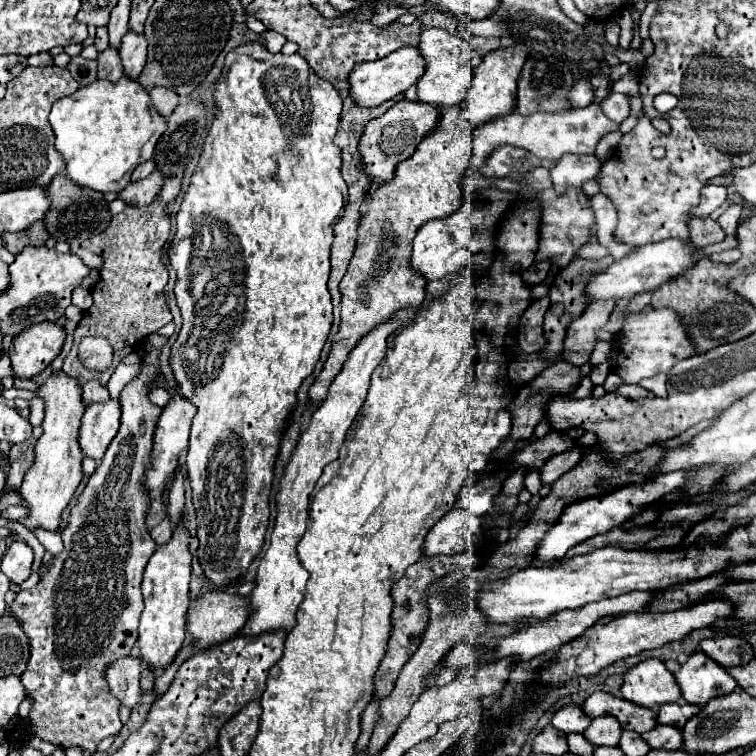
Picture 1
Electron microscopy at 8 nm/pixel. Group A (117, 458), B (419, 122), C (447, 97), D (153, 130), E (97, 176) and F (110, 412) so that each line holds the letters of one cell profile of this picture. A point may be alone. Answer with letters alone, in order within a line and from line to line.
A
B
C
D E
F

